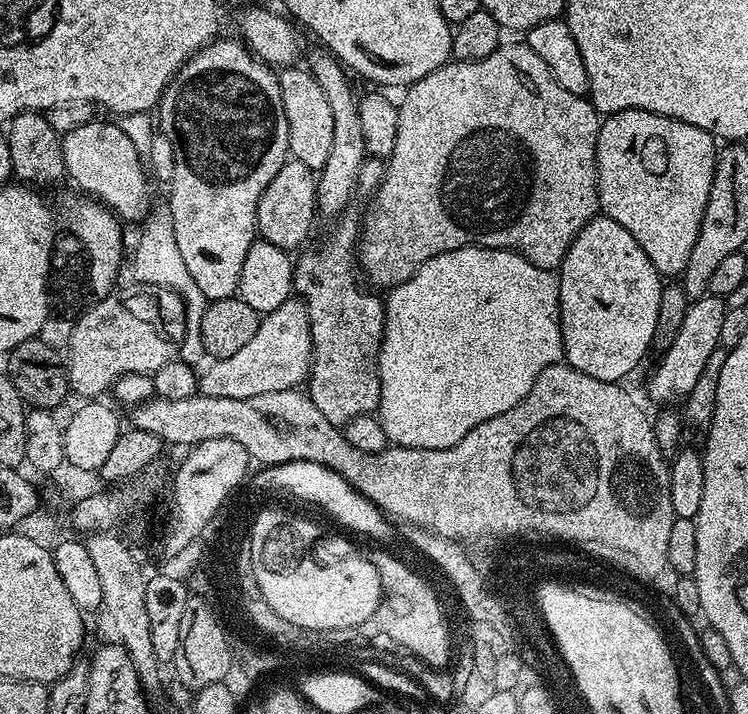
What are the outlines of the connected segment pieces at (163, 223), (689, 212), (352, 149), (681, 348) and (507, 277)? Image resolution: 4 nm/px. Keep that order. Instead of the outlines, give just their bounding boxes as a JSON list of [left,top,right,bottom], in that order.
[[131,206,209,365],[596,108,718,277],[306,50,366,218],[648,294,726,406],[378,248,564,450]]

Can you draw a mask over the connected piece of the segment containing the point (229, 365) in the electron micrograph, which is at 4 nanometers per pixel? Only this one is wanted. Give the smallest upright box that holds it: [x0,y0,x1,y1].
[198,298,312,398]

